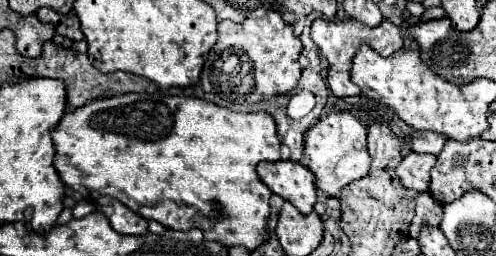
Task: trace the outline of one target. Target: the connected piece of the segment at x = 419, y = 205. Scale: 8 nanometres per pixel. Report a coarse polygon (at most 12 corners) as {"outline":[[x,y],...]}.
{"outline":[[430,193],[416,197],[410,237],[424,225],[440,225],[442,205]]}

